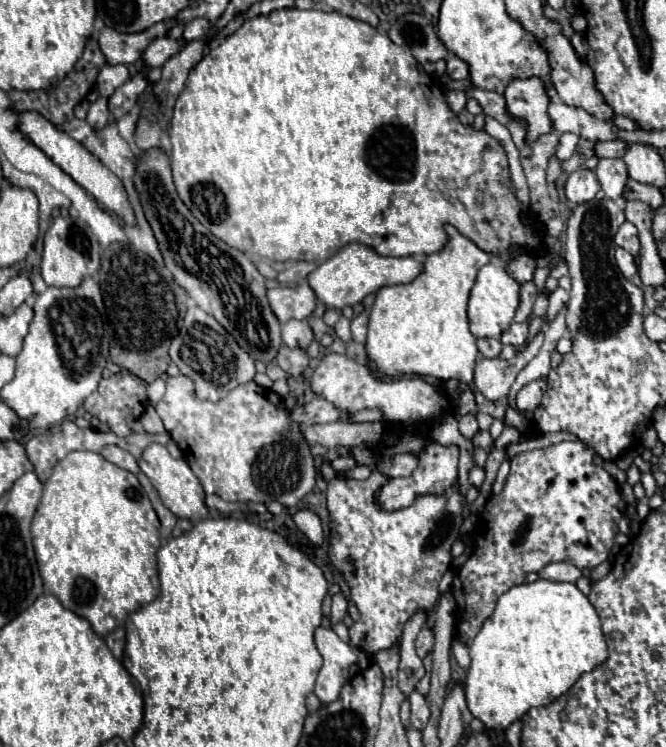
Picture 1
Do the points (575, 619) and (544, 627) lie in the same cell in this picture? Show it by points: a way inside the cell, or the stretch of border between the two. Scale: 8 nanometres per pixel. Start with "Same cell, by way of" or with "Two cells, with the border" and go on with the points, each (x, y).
Same cell, by way of (561, 638)

